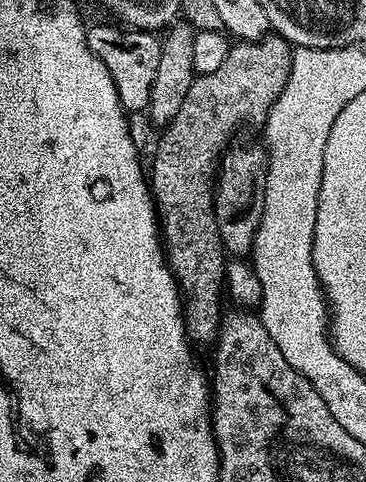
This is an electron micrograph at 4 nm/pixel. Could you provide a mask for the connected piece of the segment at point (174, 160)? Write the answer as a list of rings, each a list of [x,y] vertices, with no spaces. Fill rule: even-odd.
[[[271,32],[258,42],[240,41],[227,51],[224,62],[214,72],[201,74],[185,92],[181,108],[171,123],[162,127],[159,147],[155,159],[149,162],[149,185],[155,200],[155,212],[159,216],[159,229],[167,255],[167,264],[175,274],[183,300],[183,322],[187,326],[187,337],[192,343],[216,341],[221,315],[224,313],[226,266],[229,255],[223,249],[221,232],[215,219],[215,192],[213,183],[217,177],[217,167],[242,122],[266,123],[267,114],[273,108],[277,96],[285,88],[291,71],[291,43]]]

